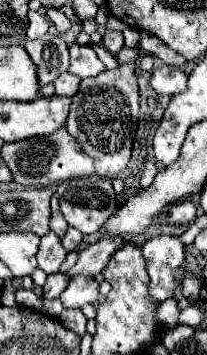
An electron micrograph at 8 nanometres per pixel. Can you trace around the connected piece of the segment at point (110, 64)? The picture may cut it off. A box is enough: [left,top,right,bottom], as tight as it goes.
[92,44,118,70]

